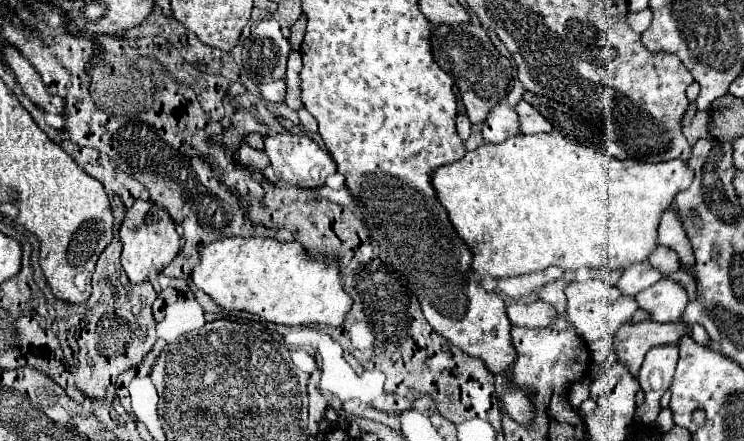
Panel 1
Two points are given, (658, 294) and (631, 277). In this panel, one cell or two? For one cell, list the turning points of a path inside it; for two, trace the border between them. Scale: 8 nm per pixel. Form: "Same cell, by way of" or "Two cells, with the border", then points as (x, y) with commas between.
Two cells, with the border (634, 297), (638, 292), (652, 287), (652, 284), (663, 278)

